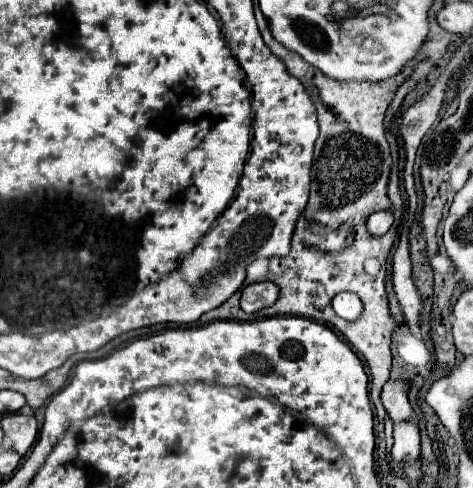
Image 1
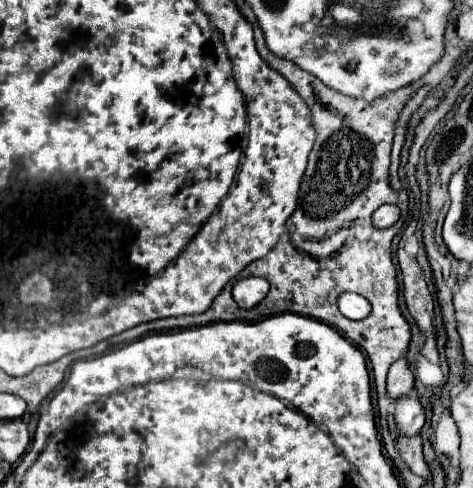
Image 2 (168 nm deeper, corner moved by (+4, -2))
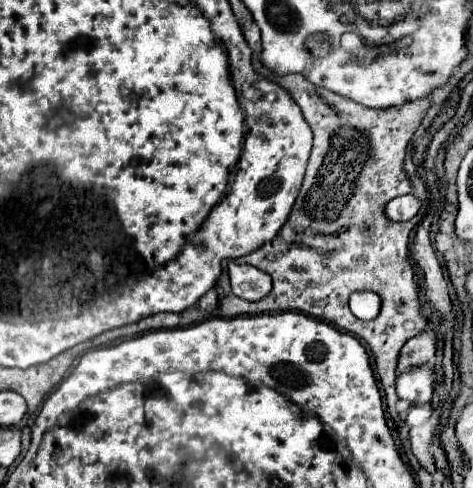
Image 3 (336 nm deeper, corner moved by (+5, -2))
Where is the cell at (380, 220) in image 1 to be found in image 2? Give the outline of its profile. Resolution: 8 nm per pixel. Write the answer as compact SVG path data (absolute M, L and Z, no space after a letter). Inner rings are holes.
M383 204L375 210L373 214L373 226L375 228L389 228L393 226L397 220L401 218L401 212L399 212L399 206L395 204Z

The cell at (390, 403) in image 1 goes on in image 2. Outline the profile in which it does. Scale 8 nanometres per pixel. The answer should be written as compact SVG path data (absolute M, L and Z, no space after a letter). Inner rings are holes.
M399 358L397 362L391 364L389 376L387 376L387 390L393 400L407 396L413 390L413 382L415 382L415 378L413 378L413 372L405 358Z

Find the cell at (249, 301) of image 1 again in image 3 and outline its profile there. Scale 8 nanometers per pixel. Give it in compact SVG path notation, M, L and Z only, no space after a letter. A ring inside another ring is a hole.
M230 262L228 272L232 292L242 300L256 302L268 296L268 292L272 290L272 278L262 270L256 270L254 266L240 266Z

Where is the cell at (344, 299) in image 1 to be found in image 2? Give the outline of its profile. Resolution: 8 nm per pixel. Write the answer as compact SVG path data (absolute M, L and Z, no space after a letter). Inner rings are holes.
M345 292L339 296L339 310L343 316L347 316L351 320L363 320L371 312L371 304L367 298L363 298L359 294Z

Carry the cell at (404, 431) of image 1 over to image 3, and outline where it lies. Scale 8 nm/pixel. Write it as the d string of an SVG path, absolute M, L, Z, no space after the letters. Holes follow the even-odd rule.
M426 364L420 368L410 368L396 378L396 394L400 400L422 404L430 402L434 390L434 370Z

